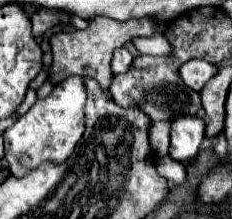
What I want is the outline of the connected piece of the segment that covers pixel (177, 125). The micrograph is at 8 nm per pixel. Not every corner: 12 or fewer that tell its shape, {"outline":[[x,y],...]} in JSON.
{"outline":[[201,117],[171,123],[169,155],[195,159],[205,137]]}

